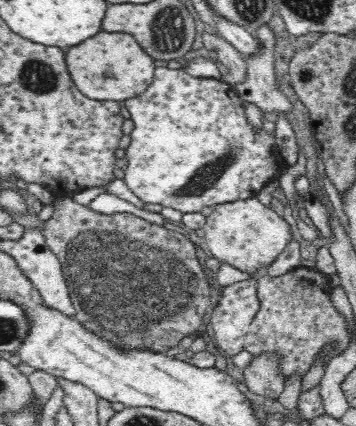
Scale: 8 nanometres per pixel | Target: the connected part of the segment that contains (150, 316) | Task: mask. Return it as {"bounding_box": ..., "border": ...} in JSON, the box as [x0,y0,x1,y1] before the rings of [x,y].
{"bounding_box":[43,196,210,353],"border":[[[72,196],[55,198],[48,213],[44,215],[43,236],[51,252],[59,259],[63,267],[64,279],[67,282],[69,296],[71,303],[75,308],[74,316],[80,323],[84,323],[84,327],[92,331],[92,334],[100,335],[108,341],[108,344],[113,344],[120,352],[132,351],[152,351],[158,353],[165,353],[179,344],[179,342],[192,333],[200,333],[203,330],[205,320],[204,318],[209,314],[210,310],[210,282],[200,267],[200,262],[196,257],[195,244],[185,234],[180,234],[178,231],[168,230],[162,225],[152,224],[144,218],[138,218],[134,214],[128,212],[116,212],[111,216],[105,214],[98,214],[90,209],[88,206],[76,203]]]}

